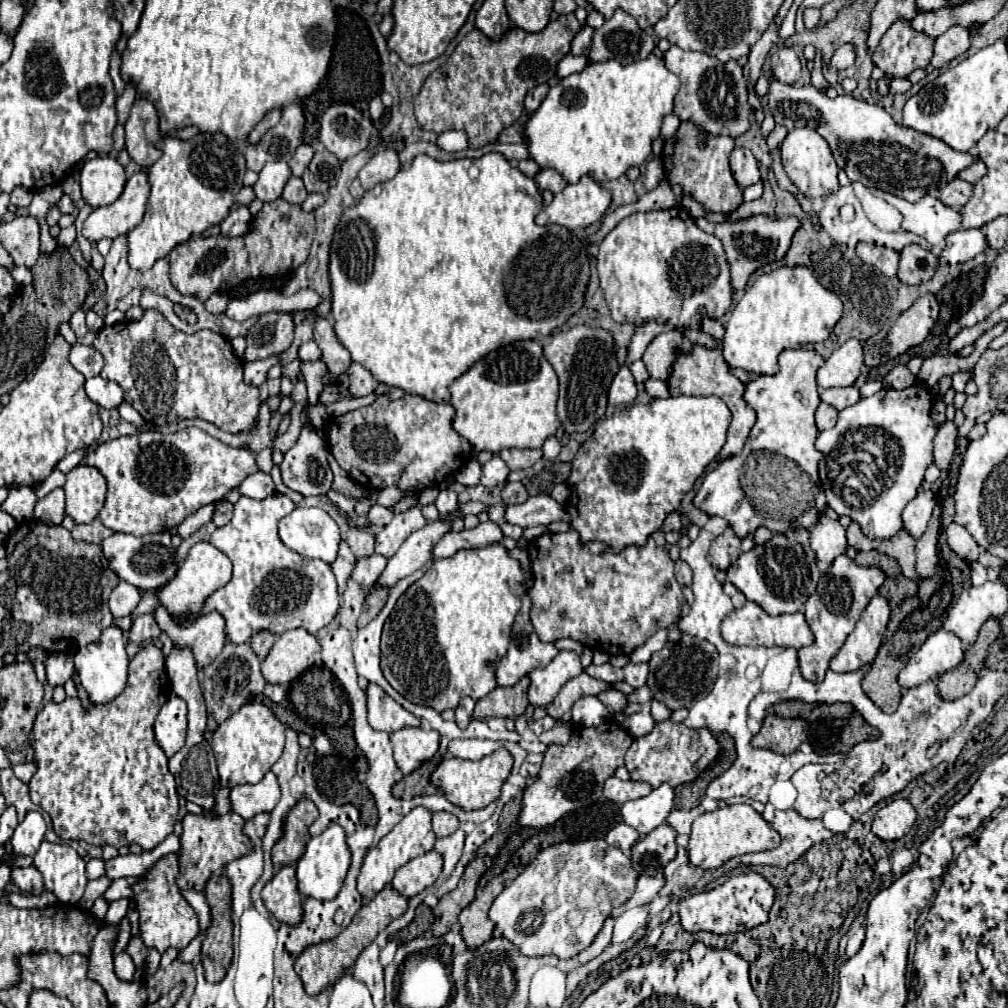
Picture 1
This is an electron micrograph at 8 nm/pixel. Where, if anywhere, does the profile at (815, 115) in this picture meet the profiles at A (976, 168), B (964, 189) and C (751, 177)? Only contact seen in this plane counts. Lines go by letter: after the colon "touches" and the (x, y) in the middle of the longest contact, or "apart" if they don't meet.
A: touches (966, 167)
B: touches (946, 183)
C: apart

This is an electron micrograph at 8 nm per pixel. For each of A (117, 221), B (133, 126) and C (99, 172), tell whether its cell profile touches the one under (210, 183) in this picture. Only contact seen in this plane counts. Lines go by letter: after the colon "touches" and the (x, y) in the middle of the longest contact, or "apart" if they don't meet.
A: touches (145, 204)
B: touches (158, 152)
C: apart

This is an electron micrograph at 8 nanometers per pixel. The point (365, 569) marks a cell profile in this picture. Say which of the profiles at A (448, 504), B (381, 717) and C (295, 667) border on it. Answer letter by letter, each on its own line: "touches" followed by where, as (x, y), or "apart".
A: apart
B: apart
C: apart

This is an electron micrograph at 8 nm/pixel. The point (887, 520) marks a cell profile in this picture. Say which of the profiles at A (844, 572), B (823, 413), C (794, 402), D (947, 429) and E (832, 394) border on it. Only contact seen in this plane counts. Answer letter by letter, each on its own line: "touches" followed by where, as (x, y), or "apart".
A: apart
B: touches (833, 426)
C: touches (816, 447)
D: touches (932, 445)
E: touches (850, 405)

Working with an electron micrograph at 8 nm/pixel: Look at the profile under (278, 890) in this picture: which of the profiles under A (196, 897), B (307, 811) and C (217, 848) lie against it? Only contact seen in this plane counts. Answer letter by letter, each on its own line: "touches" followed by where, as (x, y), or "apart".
A: apart
B: touches (285, 864)
C: apart

